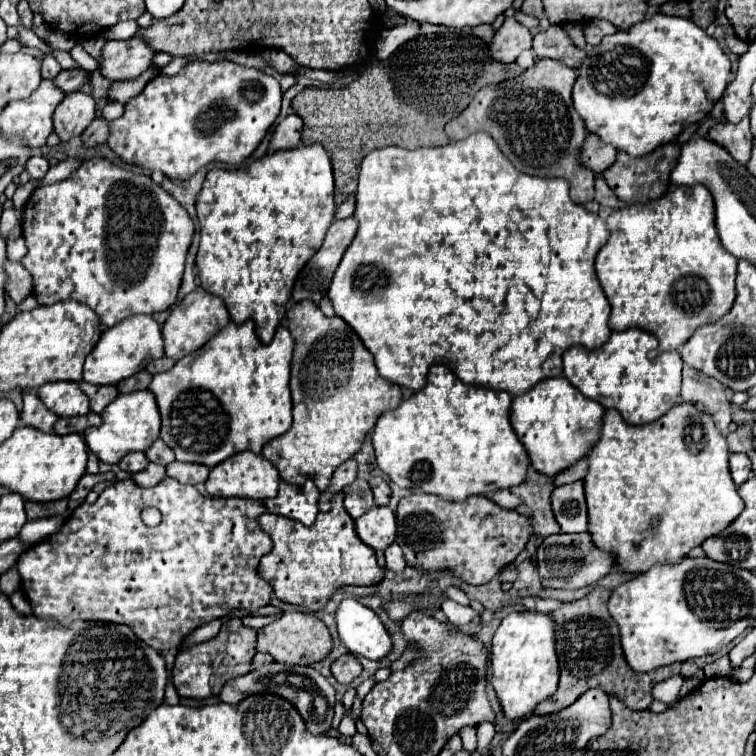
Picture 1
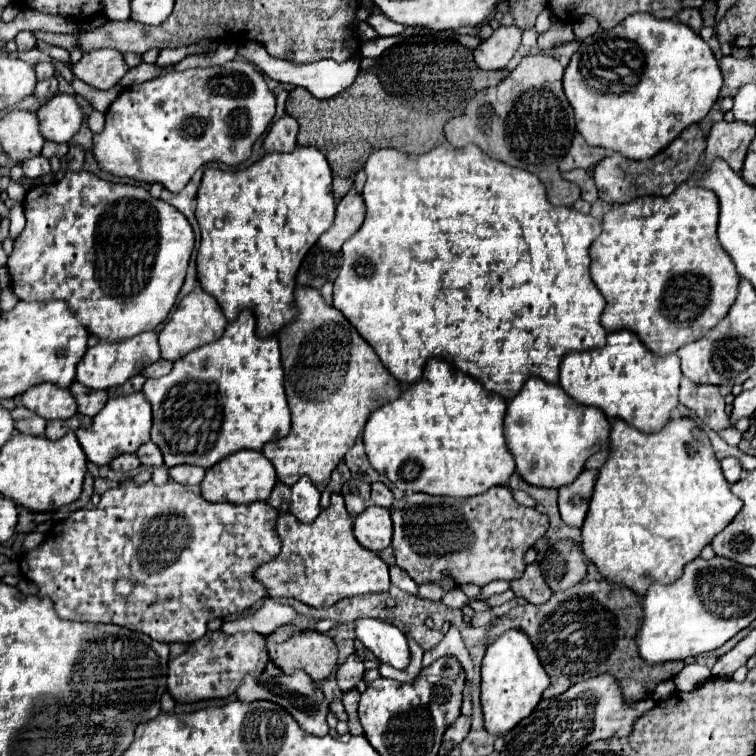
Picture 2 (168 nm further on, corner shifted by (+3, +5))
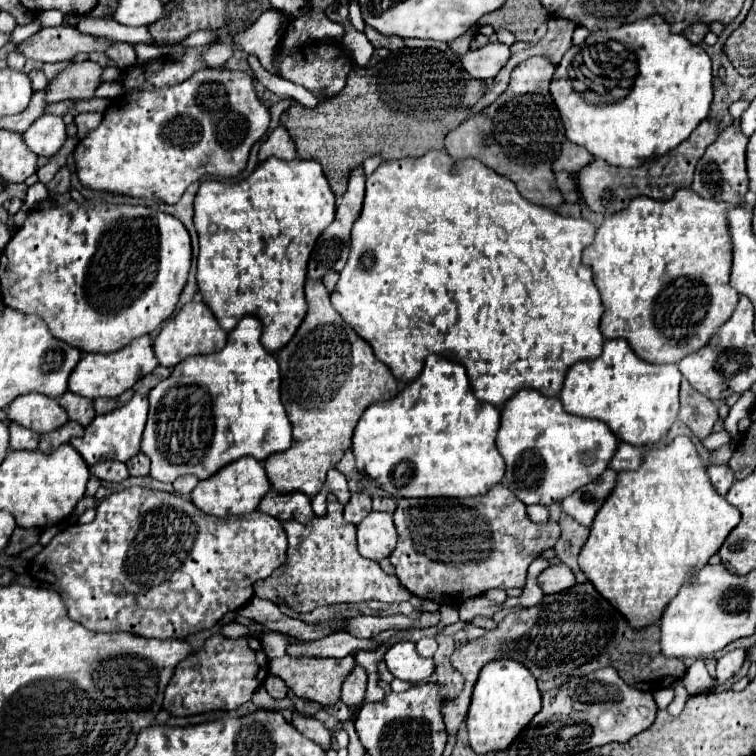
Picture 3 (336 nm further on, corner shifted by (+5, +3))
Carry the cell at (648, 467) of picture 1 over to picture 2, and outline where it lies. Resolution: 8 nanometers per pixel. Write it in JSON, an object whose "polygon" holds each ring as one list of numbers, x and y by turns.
{"polygon":[[615,420,611,428,611,454,603,468,591,498,591,506,583,524,583,554,597,566,605,580,627,586,643,596,653,582,673,584,687,562,695,560,701,550,737,516,741,500,731,492,719,462,715,460,707,434,691,420,669,420,663,430,643,434,623,420]]}

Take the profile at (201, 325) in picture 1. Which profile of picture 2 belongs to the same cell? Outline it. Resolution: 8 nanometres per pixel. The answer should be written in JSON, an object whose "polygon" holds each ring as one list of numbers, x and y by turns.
{"polygon":[[195,290,189,296,185,296,181,300,181,304,175,308,175,312,171,314,169,322,163,326,161,334,159,334,159,348,161,348,161,358,175,362,179,358,183,358,185,354,189,354,191,350,215,342,223,336,227,326,227,318,223,316,219,304,215,298,211,298,207,292,203,290]]}

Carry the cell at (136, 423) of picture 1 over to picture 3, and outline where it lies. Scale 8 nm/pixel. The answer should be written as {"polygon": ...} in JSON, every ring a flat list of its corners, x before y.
{"polygon":[[135,394,125,406,121,406,109,414,95,416,93,422,85,428,85,436,83,438,71,438,69,444,83,456,83,460,89,466,103,462,103,460,127,462,129,458,139,454,139,450,141,450,141,436,143,436,143,428,147,422,147,410,149,410,147,398]]}

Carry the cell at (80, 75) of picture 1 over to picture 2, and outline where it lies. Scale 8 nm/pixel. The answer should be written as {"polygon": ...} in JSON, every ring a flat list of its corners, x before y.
{"polygon":[[53,76,53,78,47,78,47,80,43,80,43,82,37,82,37,88,35,88,35,92,33,92,33,96,43,104,43,102,47,102,49,98,53,98,57,94,57,78]]}

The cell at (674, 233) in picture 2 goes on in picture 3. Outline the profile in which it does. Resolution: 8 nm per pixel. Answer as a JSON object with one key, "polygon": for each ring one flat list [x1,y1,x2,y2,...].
{"polygon":[[681,188,667,202,645,196,633,198,625,210,605,218,593,244,583,250,583,264,591,266,593,282,605,306,601,318,601,334,605,338,625,338,639,358,653,364,675,364,709,342,717,328,731,318,739,300,737,290,729,284,729,208,729,202,705,200,691,188]]}

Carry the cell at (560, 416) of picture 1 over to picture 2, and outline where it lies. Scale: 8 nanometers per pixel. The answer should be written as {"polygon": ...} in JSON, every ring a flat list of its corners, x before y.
{"polygon":[[531,378,511,400,505,414,505,442,515,458,517,474,539,488,561,488,579,476,589,456,609,442,611,422,599,408,583,406,569,398,561,386]]}

